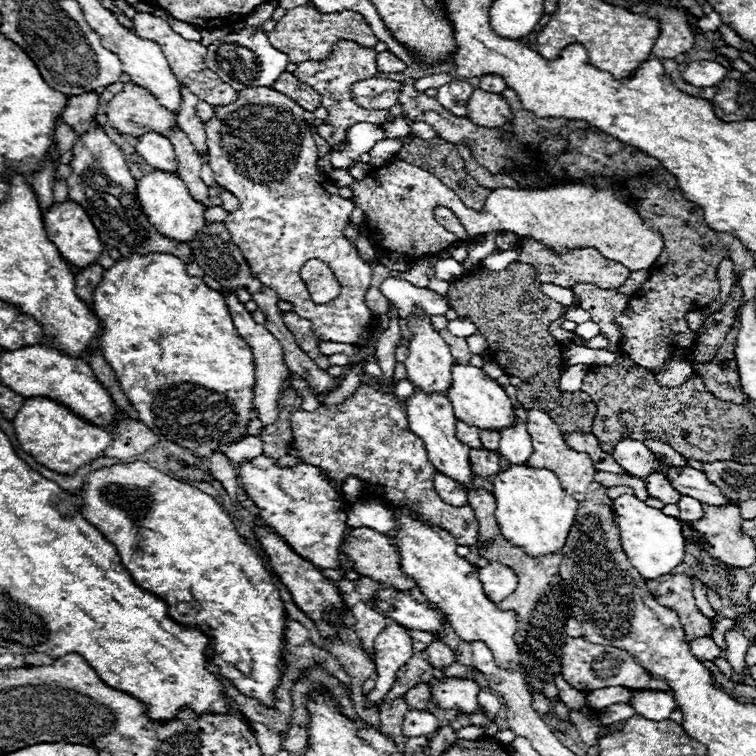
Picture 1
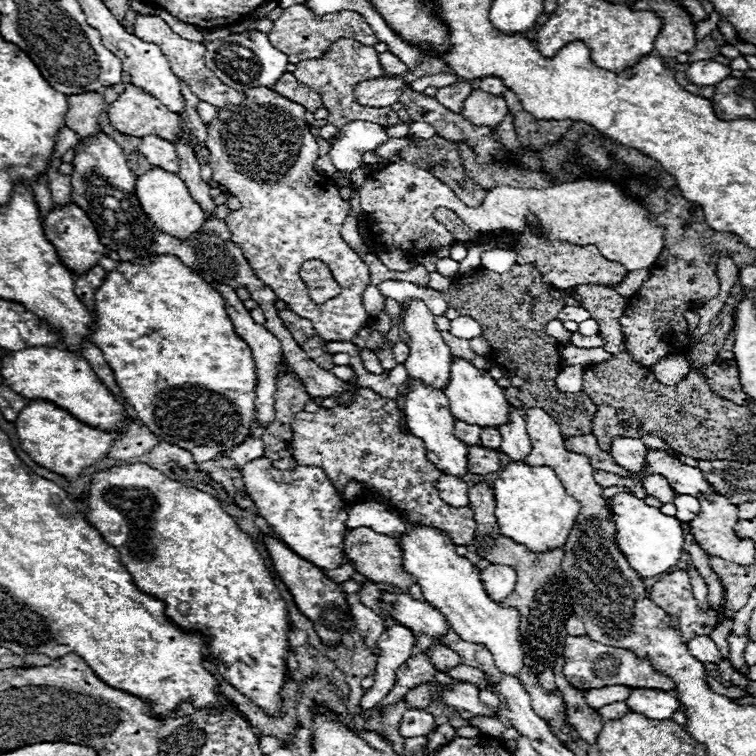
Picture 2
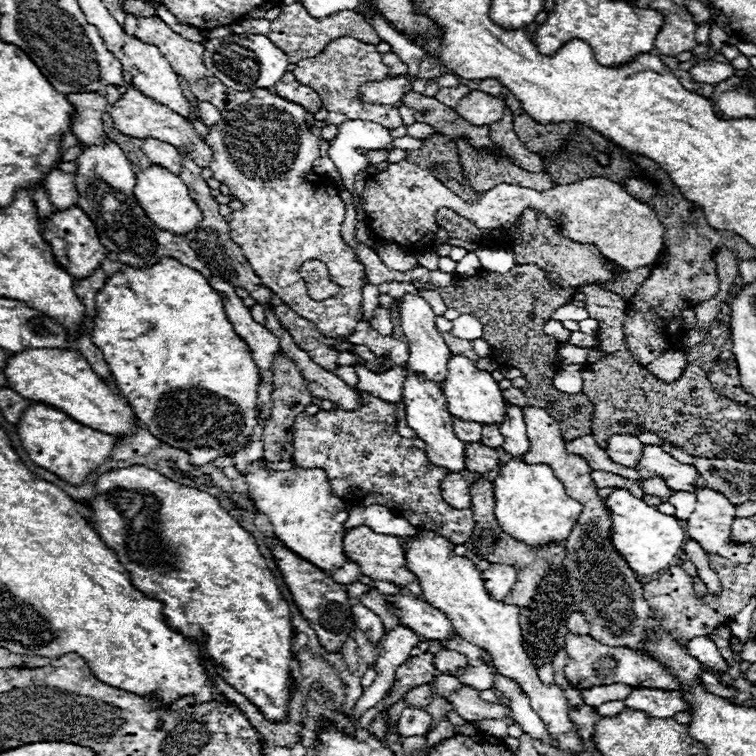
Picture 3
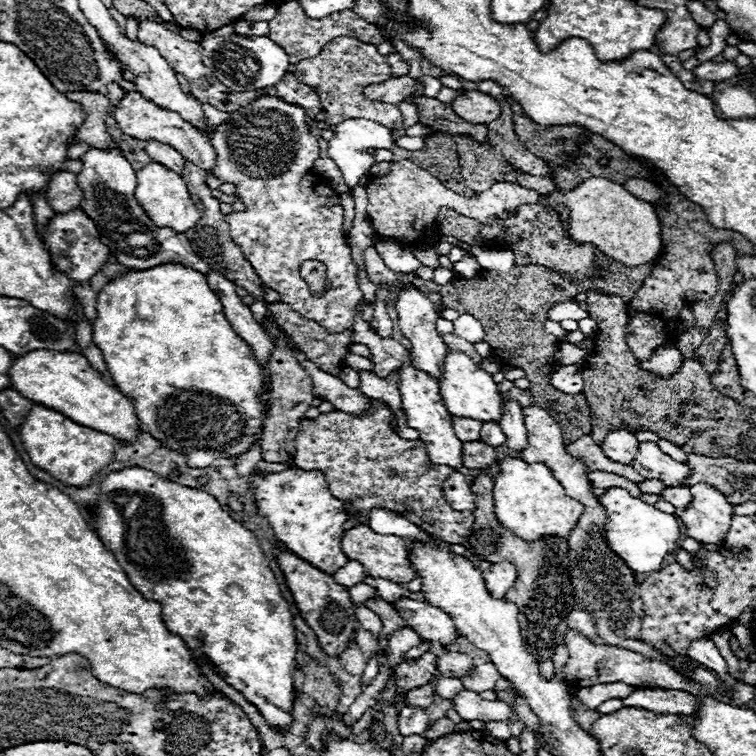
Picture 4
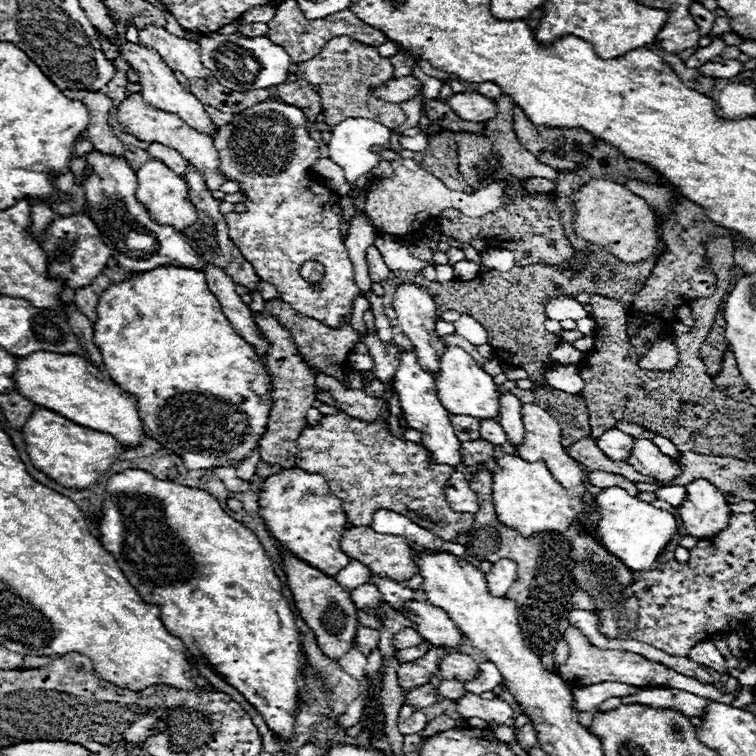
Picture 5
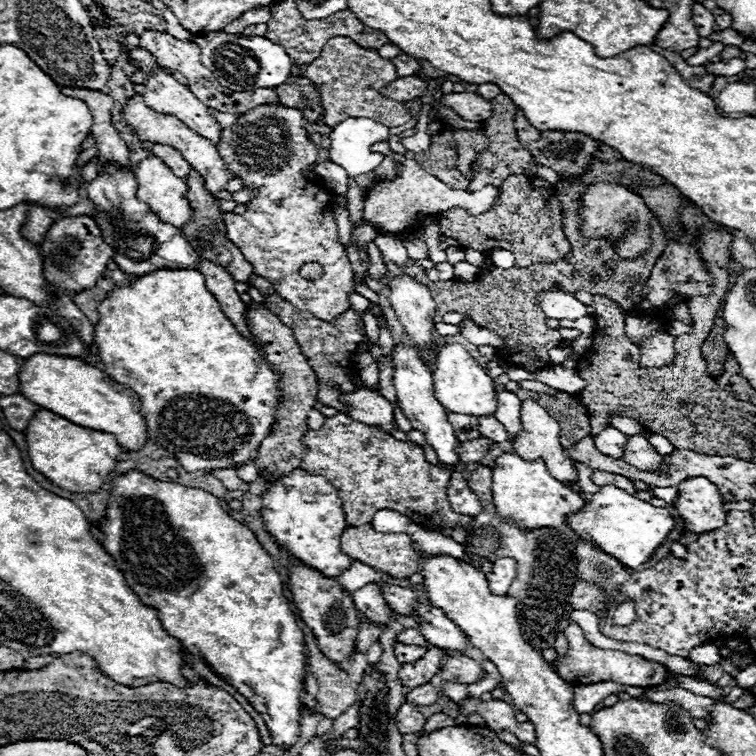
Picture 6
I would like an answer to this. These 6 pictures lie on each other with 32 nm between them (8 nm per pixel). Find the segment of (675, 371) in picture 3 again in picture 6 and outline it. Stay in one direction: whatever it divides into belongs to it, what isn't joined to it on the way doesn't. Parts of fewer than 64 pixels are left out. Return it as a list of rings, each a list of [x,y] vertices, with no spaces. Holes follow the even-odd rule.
[[[624,310],[626,338],[638,344],[642,352],[642,364],[662,366],[674,358],[674,336],[666,334],[660,321],[641,316],[635,310]]]

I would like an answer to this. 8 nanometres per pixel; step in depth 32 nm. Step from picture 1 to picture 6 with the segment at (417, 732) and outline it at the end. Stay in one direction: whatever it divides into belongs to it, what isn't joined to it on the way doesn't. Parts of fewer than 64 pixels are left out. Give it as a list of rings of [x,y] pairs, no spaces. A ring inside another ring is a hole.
[[[404,702],[398,712],[396,712],[396,728],[400,734],[410,734],[410,732],[420,732],[424,728],[424,714],[416,710],[414,704]]]

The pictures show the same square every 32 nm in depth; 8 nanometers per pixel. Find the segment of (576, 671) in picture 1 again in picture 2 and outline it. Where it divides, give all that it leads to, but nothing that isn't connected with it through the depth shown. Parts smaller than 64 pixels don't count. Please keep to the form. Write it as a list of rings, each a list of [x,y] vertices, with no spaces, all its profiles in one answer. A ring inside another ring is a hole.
[[[566,636],[564,644],[564,676],[566,680],[578,688],[578,690],[588,690],[588,688],[602,688],[602,686],[612,686],[612,684],[624,684],[630,688],[650,688],[650,690],[674,690],[676,684],[662,672],[658,672],[650,662],[638,658],[634,652],[624,650],[624,648],[612,648],[598,644],[590,640],[588,636]]]

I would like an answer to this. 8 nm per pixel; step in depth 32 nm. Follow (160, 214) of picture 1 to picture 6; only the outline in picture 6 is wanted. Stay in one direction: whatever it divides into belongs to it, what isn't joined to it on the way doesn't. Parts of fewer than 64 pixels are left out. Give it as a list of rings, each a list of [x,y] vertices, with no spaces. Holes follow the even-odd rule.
[[[156,156],[144,158],[134,168],[134,176],[138,182],[138,200],[146,202],[160,220],[182,228],[182,224],[186,224],[192,214],[190,202],[186,200],[186,182],[174,176],[170,168]]]

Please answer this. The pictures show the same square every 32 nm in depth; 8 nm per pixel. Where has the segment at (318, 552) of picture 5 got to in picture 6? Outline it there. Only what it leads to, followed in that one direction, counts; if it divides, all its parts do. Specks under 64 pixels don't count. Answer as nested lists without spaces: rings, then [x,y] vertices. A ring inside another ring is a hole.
[[[298,468],[262,494],[260,512],[266,532],[274,536],[282,548],[286,548],[302,564],[318,570],[322,576],[336,580],[354,562],[340,550],[340,538],[348,526],[342,504],[342,498],[324,476],[316,476]]]

